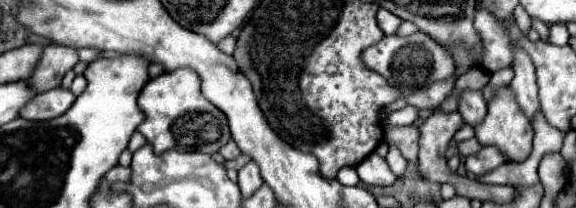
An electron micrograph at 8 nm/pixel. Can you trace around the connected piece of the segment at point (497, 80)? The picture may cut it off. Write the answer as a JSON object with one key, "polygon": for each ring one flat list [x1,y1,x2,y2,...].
{"polygon":[[500,69,500,71,496,71,496,73,490,77,490,83,482,89,484,99,488,101,488,97,492,95,492,91,496,91,498,85,500,85,500,87,502,87,502,85,508,85,508,83,512,81,512,77,514,77,514,71,512,71,512,69]]}

